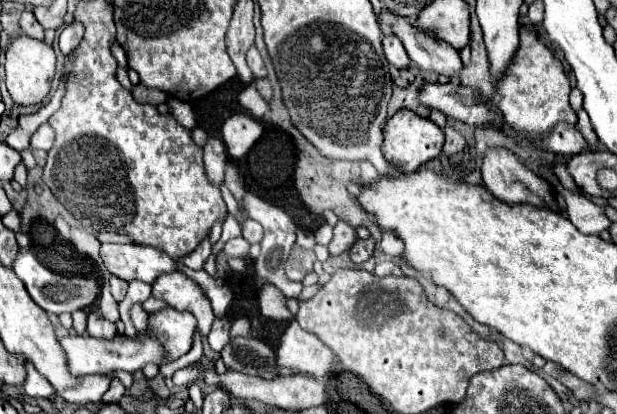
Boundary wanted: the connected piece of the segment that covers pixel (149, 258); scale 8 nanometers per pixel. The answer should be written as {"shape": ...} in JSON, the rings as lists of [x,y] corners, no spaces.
{"shape":[[[101,243],[99,255],[103,265],[123,281],[145,281],[153,283],[157,275],[175,271],[175,259],[167,253],[145,247],[145,245],[117,245],[117,243]]]}

